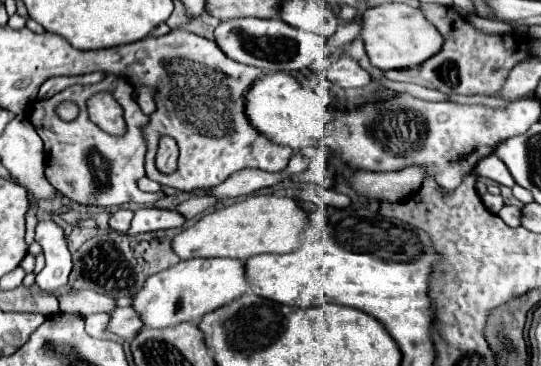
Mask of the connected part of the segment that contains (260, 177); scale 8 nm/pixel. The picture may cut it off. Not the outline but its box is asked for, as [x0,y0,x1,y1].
[210,157,304,201]

